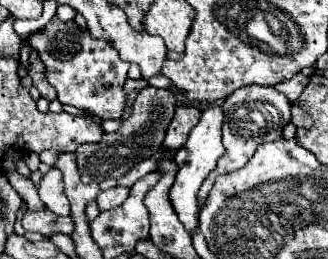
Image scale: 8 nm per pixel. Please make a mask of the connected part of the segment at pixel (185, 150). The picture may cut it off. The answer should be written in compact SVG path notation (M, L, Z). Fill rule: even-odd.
M219 106L205 108L203 114L201 114L199 124L191 130L189 140L185 142L185 146L175 152L175 162L179 164L179 172L177 172L177 176L175 176L175 184L171 186L169 200L171 200L171 206L173 206L173 210L175 210L177 218L179 218L179 222L185 226L185 230L187 230L189 234L193 234L195 228L199 226L199 220L197 220L197 214L199 214L197 192L199 192L201 184L205 182L205 178L209 176L209 172L215 170L217 160L225 154L223 144L221 144L221 126L223 126L221 108L219 108Z

